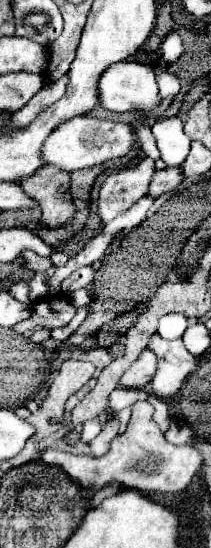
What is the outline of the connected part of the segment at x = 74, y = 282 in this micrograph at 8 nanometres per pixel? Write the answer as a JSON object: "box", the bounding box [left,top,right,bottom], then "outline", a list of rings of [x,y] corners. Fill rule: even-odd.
{"box":[62,265,96,293],"outline":[[[86,265],[86,267],[76,269],[76,271],[62,283],[62,291],[64,291],[64,293],[72,293],[72,291],[76,291],[76,289],[80,289],[80,287],[90,285],[92,279],[94,279],[94,273],[96,273],[96,271],[94,271],[92,265]]]}

